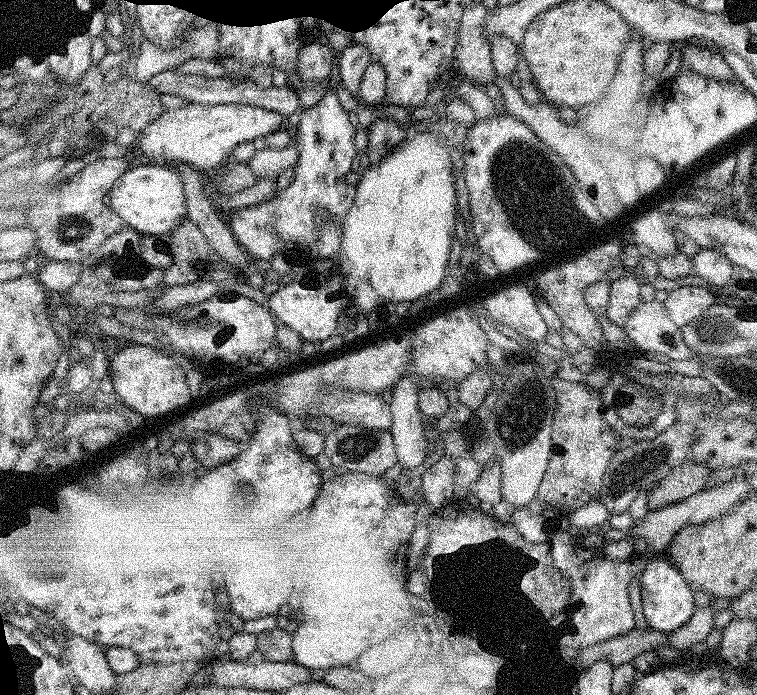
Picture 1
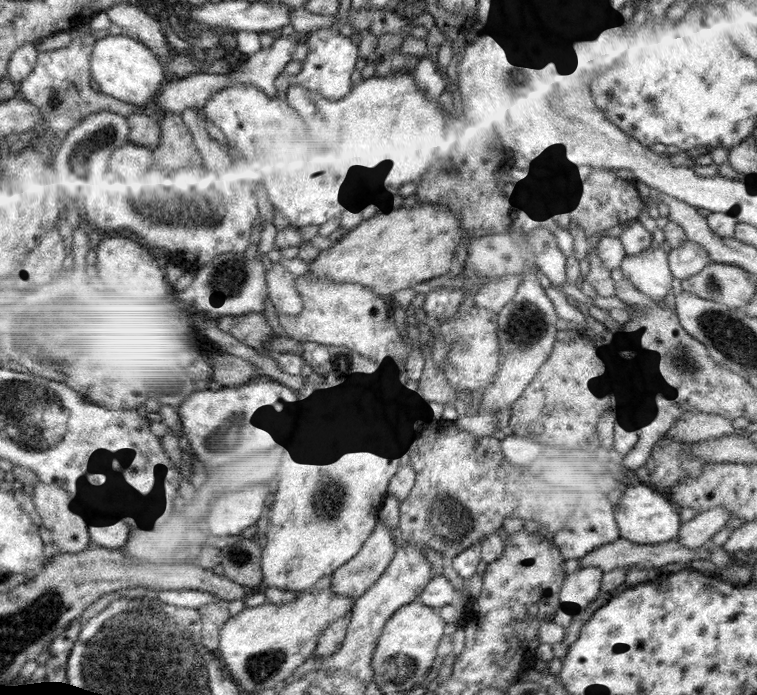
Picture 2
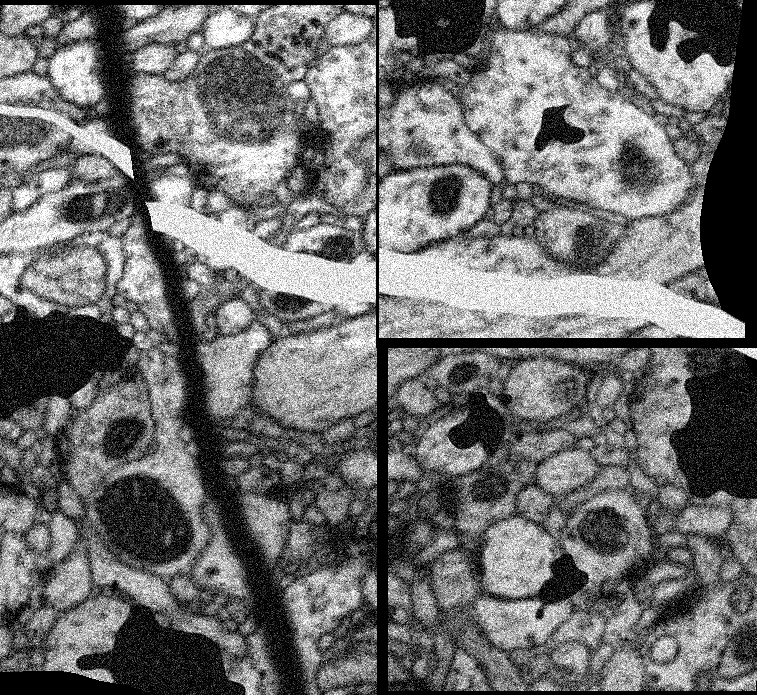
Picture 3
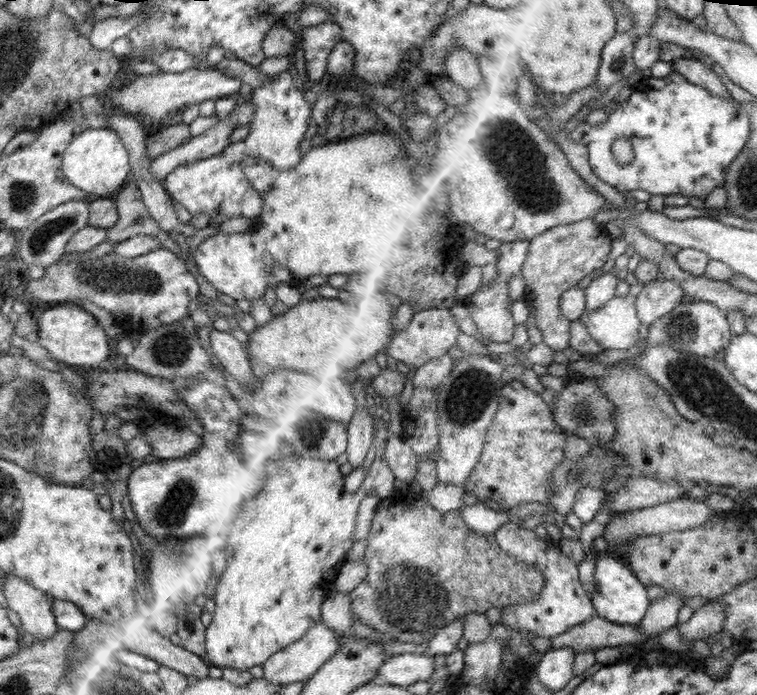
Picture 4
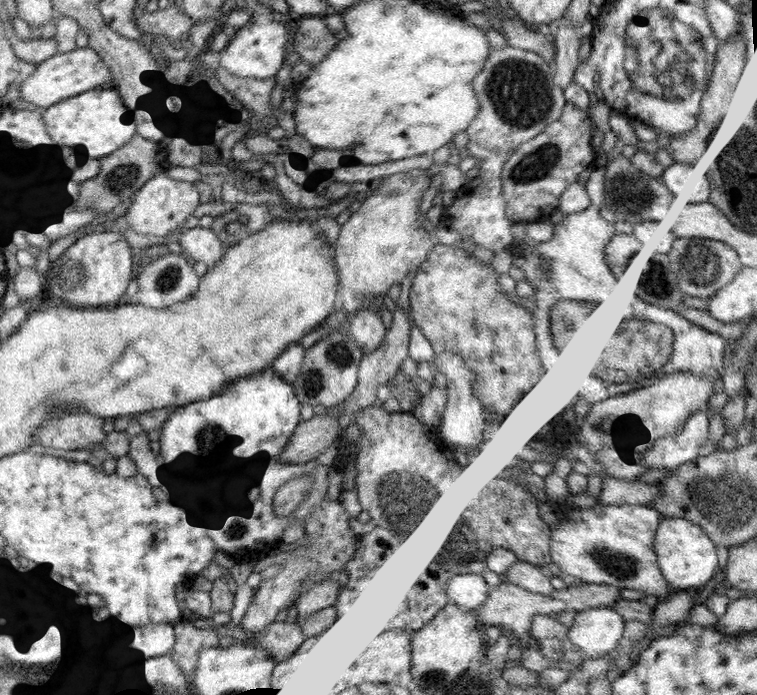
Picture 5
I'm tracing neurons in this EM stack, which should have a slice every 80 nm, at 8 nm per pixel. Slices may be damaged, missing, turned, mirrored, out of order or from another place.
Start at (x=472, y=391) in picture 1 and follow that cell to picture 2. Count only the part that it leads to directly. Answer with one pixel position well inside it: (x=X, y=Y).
(x=492, y=296)

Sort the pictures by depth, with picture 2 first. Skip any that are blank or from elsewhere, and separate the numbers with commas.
2, 4, 1, 3, 5

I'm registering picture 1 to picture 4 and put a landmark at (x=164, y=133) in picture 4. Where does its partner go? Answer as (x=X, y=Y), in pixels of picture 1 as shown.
(x=218, y=172)

